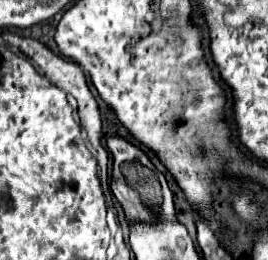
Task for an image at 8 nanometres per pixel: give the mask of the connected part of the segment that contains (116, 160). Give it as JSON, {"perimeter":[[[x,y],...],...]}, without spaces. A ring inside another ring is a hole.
{"perimeter":[[[119,136],[107,138],[107,148],[113,154],[113,176],[111,176],[111,192],[119,200],[119,204],[125,210],[125,216],[129,218],[155,218],[155,220],[177,220],[173,202],[173,193],[169,190],[168,182],[149,156],[129,140],[123,140]]]}

